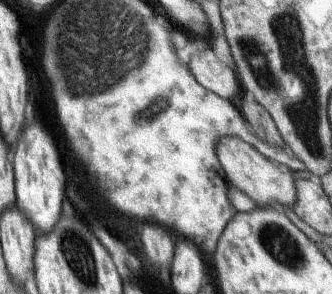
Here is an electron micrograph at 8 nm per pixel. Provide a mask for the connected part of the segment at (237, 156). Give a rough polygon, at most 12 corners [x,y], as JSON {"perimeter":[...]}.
{"perimeter":[[220,137],[216,159],[256,207],[291,209],[294,179],[238,137]]}

